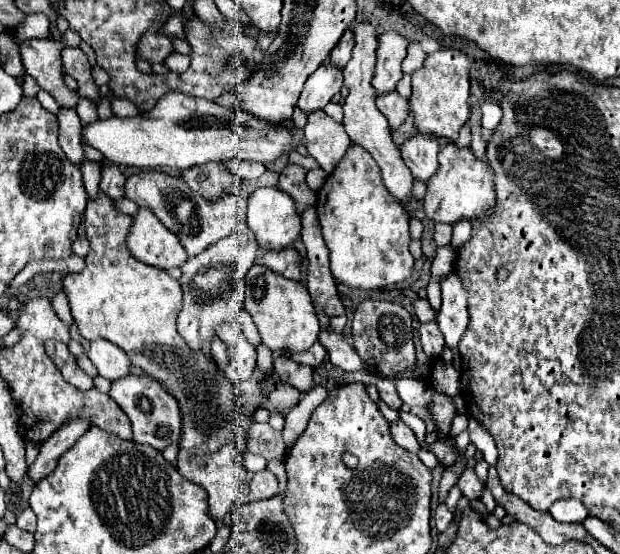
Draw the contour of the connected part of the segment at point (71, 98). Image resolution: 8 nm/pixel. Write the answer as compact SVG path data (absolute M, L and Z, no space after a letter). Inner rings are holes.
M67 31L63 41L47 39L27 39L21 43L19 53L25 65L25 71L39 83L41 89L49 91L61 107L75 107L79 95L63 85L63 67L61 67L61 49L73 43L81 43L75 31Z

